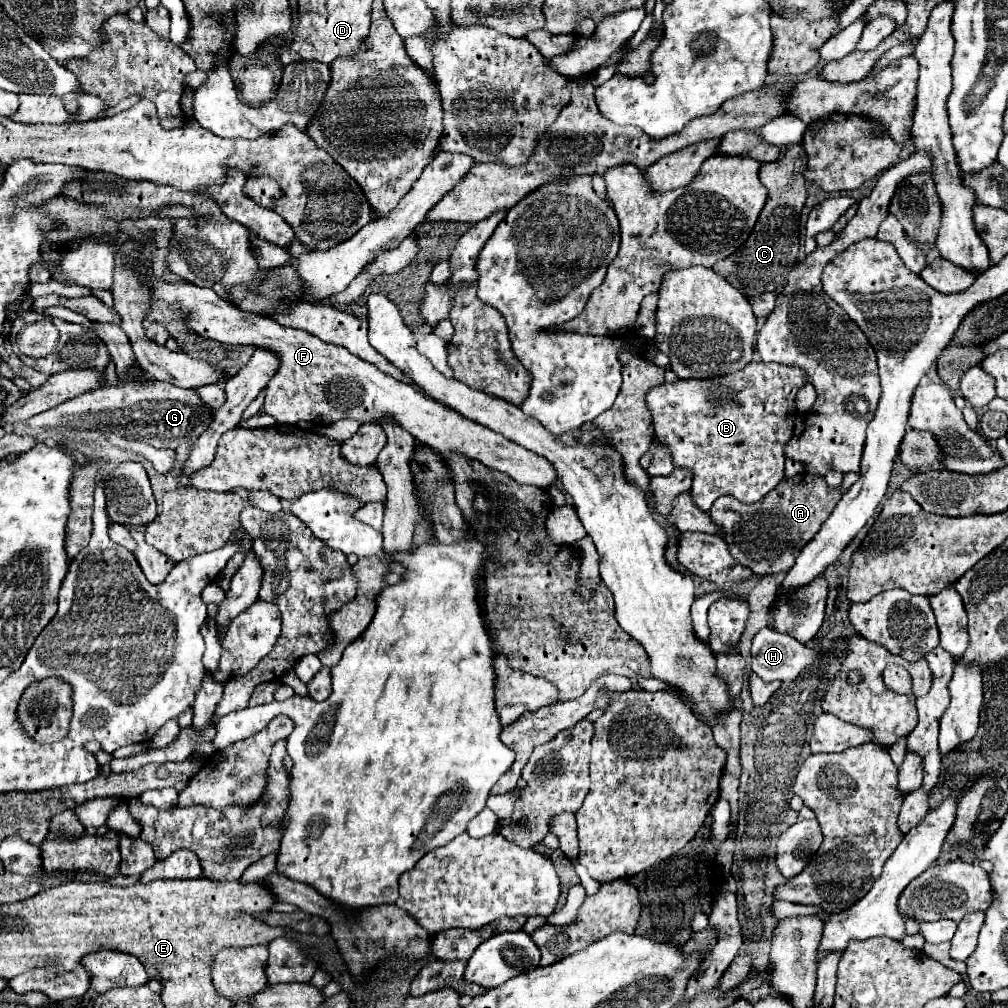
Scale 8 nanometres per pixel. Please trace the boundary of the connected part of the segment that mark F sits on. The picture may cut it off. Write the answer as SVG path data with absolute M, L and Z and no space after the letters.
M151 272L147 284L157 298L169 304L181 302L183 316L189 318L193 330L199 336L215 338L227 344L255 344L279 354L281 368L267 384L263 404L263 410L271 414L279 424L295 426L299 420L307 420L313 426L325 426L343 418L353 418L361 420L361 424L367 424L379 422L379 416L391 416L391 420L395 420L401 428L407 428L407 432L411 432L419 442L431 446L441 454L461 452L467 458L479 460L481 464L511 476L519 484L551 488L555 482L559 482L559 476L555 476L555 468L551 468L551 462L543 460L543 456L537 456L535 452L507 440L487 426L467 420L441 402L437 404L435 400L427 400L423 394L419 396L413 386L387 376L377 366L347 352L347 348L343 346L327 344L303 330L285 328L261 314L245 312L233 302L217 296L211 288L199 288L191 282L169 284L163 280L155 280Z

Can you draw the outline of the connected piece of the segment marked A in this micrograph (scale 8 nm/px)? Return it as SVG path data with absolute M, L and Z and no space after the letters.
M847 472L839 488L829 488L821 476L797 474L795 478L783 478L767 496L763 496L763 500L755 504L743 504L739 500L731 500L731 496L721 496L711 506L709 514L717 526L725 528L725 542L739 564L751 568L757 576L787 572L795 564L803 544L819 532L843 492L847 492L857 478L857 472Z

